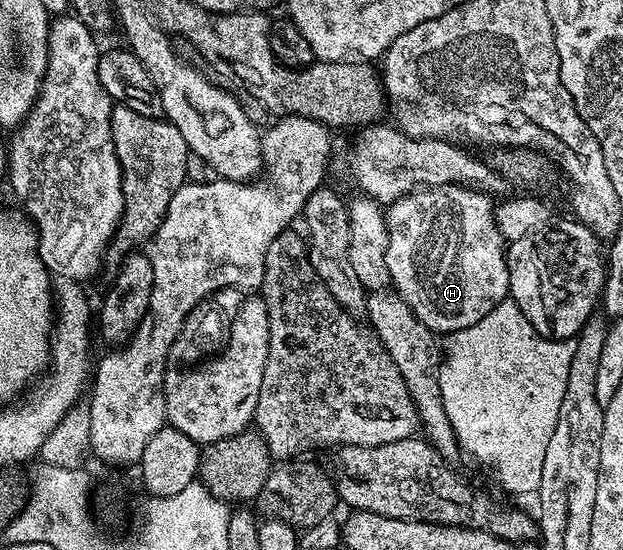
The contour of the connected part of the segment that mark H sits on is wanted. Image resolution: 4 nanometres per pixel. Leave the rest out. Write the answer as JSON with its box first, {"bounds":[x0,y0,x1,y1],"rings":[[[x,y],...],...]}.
{"bounds":[387,185,509,336],"rings":[[[468,185],[431,186],[388,203],[387,272],[392,289],[441,336],[479,324],[509,293],[507,243],[499,232],[495,202]]]}

